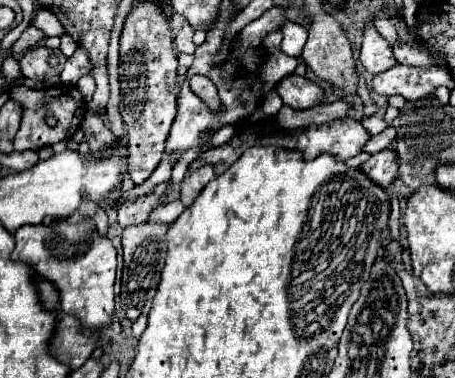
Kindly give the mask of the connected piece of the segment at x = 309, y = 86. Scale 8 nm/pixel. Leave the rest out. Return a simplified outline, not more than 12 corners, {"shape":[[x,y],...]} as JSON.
{"shape":[[297,75],[283,77],[275,89],[293,109],[323,103],[323,87]]}

